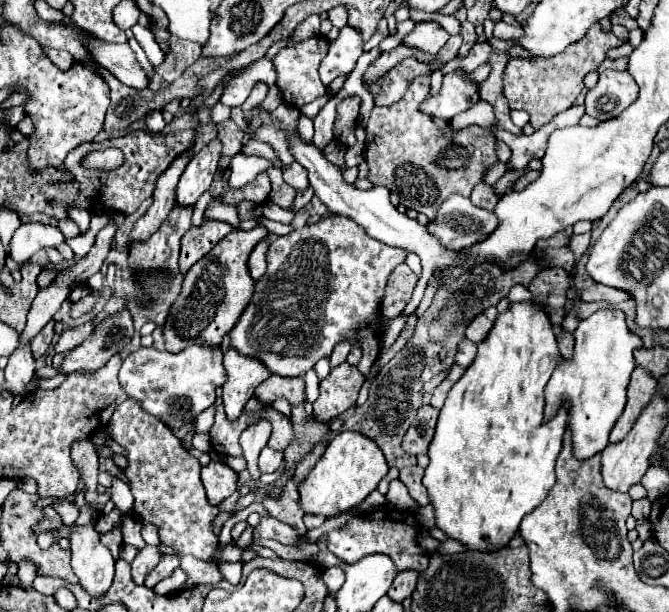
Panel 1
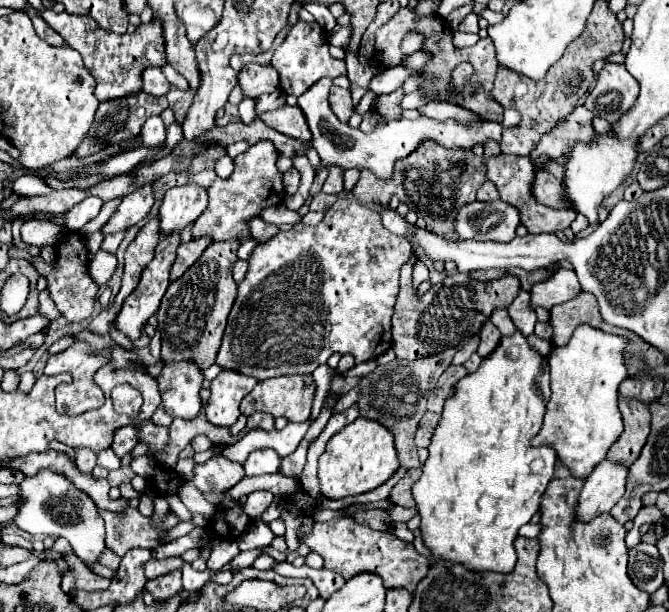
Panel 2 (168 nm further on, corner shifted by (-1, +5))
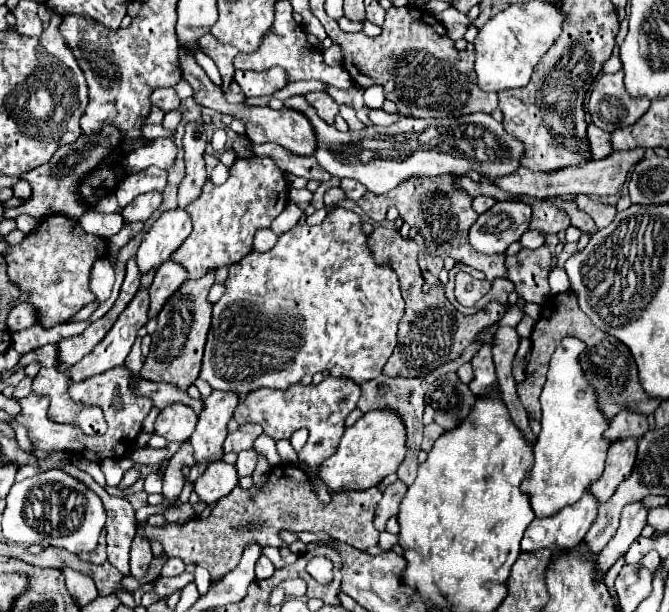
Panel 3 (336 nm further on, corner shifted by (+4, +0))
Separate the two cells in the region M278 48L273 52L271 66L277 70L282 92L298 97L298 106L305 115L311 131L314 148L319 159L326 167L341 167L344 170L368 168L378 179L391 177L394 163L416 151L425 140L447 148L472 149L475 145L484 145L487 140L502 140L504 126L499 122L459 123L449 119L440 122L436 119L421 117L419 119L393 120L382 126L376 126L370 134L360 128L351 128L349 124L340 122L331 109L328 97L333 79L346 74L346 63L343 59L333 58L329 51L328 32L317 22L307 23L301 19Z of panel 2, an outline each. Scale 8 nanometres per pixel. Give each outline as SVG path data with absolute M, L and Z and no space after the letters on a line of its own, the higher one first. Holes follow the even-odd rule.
M299 19L295 27L288 33L283 42L279 44L279 47L275 48L273 58L270 61L271 66L277 70L279 88L282 89L282 92L287 95L294 94L296 97L301 97L309 87L321 78L334 79L346 74L345 61L333 58L329 54L328 32L317 22L307 23Z
M321 78L309 87L307 91L298 97L298 106L305 115L306 122L311 131L314 148L319 153L319 159L326 167L341 167L344 170L357 168L363 170L368 168L378 179L391 177L394 163L416 151L425 140L447 148L472 149L475 145L484 145L487 140L502 140L504 126L499 122L484 121L484 123L459 123L449 119L440 122L436 119L421 117L419 119L393 120L382 126L376 126L370 134L362 132L360 128L351 128L349 124L340 122L331 109L328 97L333 79Z

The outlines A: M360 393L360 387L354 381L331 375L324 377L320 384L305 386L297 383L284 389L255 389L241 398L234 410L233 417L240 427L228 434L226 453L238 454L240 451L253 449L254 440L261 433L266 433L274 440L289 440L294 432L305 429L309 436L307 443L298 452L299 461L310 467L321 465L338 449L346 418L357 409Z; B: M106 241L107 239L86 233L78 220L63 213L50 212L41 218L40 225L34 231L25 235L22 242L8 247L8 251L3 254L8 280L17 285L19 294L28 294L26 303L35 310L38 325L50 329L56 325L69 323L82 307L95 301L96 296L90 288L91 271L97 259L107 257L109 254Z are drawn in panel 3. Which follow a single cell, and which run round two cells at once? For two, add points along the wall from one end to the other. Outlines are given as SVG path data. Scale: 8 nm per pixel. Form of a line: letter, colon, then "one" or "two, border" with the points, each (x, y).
A: two, border (240, 426), (247, 422), (255, 422), (261, 427), (263, 432)
B: one

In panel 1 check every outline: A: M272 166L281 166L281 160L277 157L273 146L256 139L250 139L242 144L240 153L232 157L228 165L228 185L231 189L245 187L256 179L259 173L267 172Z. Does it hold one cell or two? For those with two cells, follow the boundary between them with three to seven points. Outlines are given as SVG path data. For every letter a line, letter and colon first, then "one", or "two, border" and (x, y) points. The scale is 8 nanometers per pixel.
A: two, border (240, 153), (263, 156), (270, 159), (275, 165)

